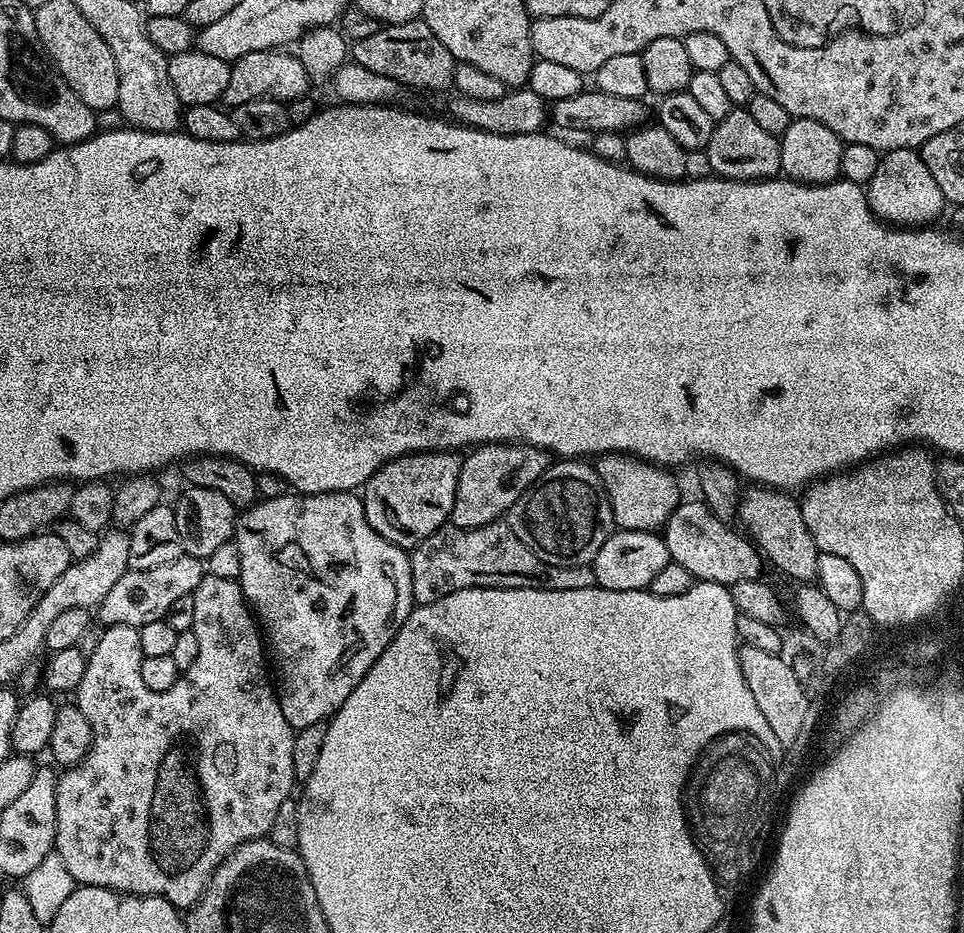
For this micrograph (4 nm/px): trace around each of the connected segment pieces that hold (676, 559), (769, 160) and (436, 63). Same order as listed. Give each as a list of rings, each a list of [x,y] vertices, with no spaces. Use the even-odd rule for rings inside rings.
[[[699,499],[681,502],[663,526],[662,535],[671,563],[686,566],[686,570],[700,582],[731,586],[734,582],[761,579],[765,561],[747,535],[719,520],[711,508]]]
[[[736,106],[726,118],[716,121],[714,134],[706,149],[713,173],[725,180],[771,180],[781,175],[780,138],[770,134],[749,114],[747,107]]]
[[[420,18],[380,27],[378,34],[355,41],[351,45],[350,56],[355,63],[366,66],[366,70],[374,70],[374,74],[382,74],[407,89],[426,88],[430,92],[440,93],[452,84],[458,63],[450,50],[434,38],[434,30],[430,30],[430,26],[426,26]]]

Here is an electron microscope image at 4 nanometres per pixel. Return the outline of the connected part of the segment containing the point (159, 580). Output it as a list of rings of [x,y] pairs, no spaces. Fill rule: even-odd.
[[[180,556],[174,562],[166,562],[166,566],[154,566],[150,570],[138,570],[133,568],[102,598],[98,605],[98,620],[101,625],[125,624],[131,628],[140,628],[146,622],[163,620],[166,610],[170,610],[177,598],[186,598],[194,590],[198,590],[198,582],[206,574],[205,561],[199,560],[197,556]]]

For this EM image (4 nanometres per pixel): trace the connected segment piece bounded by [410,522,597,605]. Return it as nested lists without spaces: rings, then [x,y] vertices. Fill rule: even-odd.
[[[497,522],[477,528],[445,526],[430,534],[410,552],[412,571],[412,598],[417,605],[429,604],[446,594],[454,594],[463,588],[534,588],[538,590],[586,590],[597,587],[596,576],[588,566],[550,566],[542,562],[514,534],[506,522]]]

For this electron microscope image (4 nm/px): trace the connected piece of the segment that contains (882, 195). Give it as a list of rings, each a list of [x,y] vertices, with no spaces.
[[[899,148],[885,153],[876,172],[866,185],[868,204],[880,219],[898,226],[926,226],[933,223],[946,201],[938,182],[931,177],[930,170],[922,162],[917,149]]]

